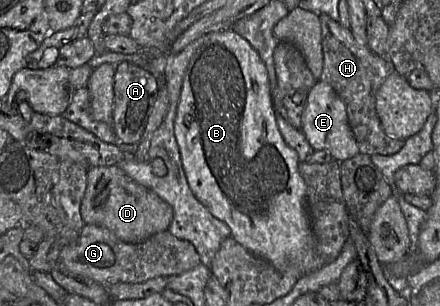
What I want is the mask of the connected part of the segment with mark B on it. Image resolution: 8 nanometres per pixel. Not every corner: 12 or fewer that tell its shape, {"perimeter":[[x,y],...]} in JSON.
{"perimeter":[[203,36],[174,133],[193,194],[280,271],[319,269],[263,60]]}

